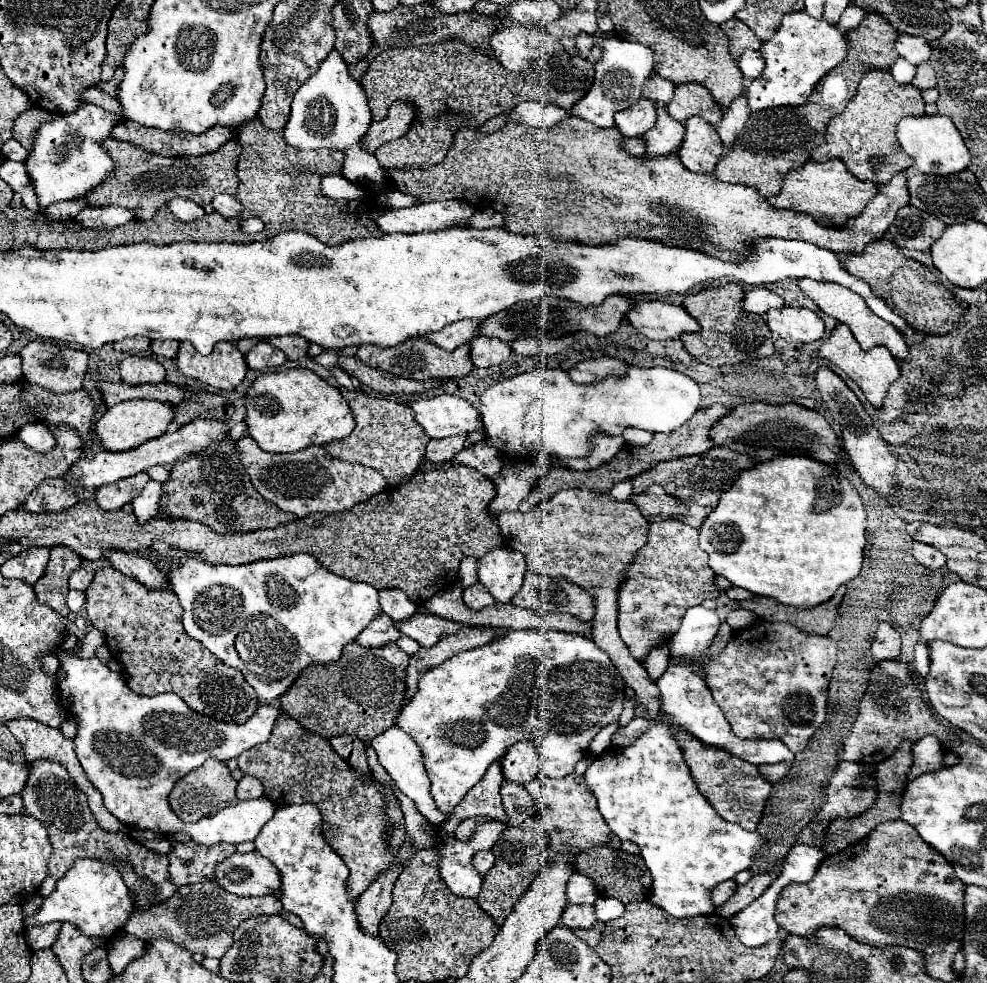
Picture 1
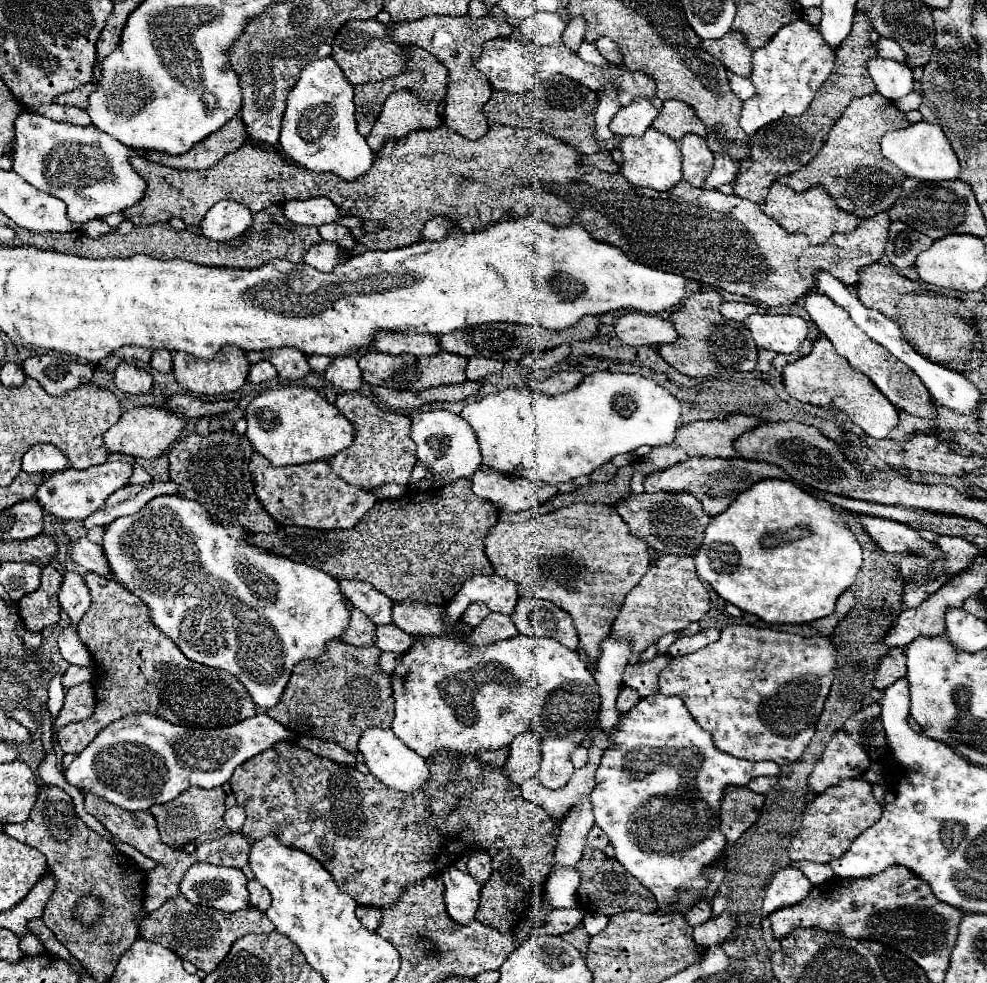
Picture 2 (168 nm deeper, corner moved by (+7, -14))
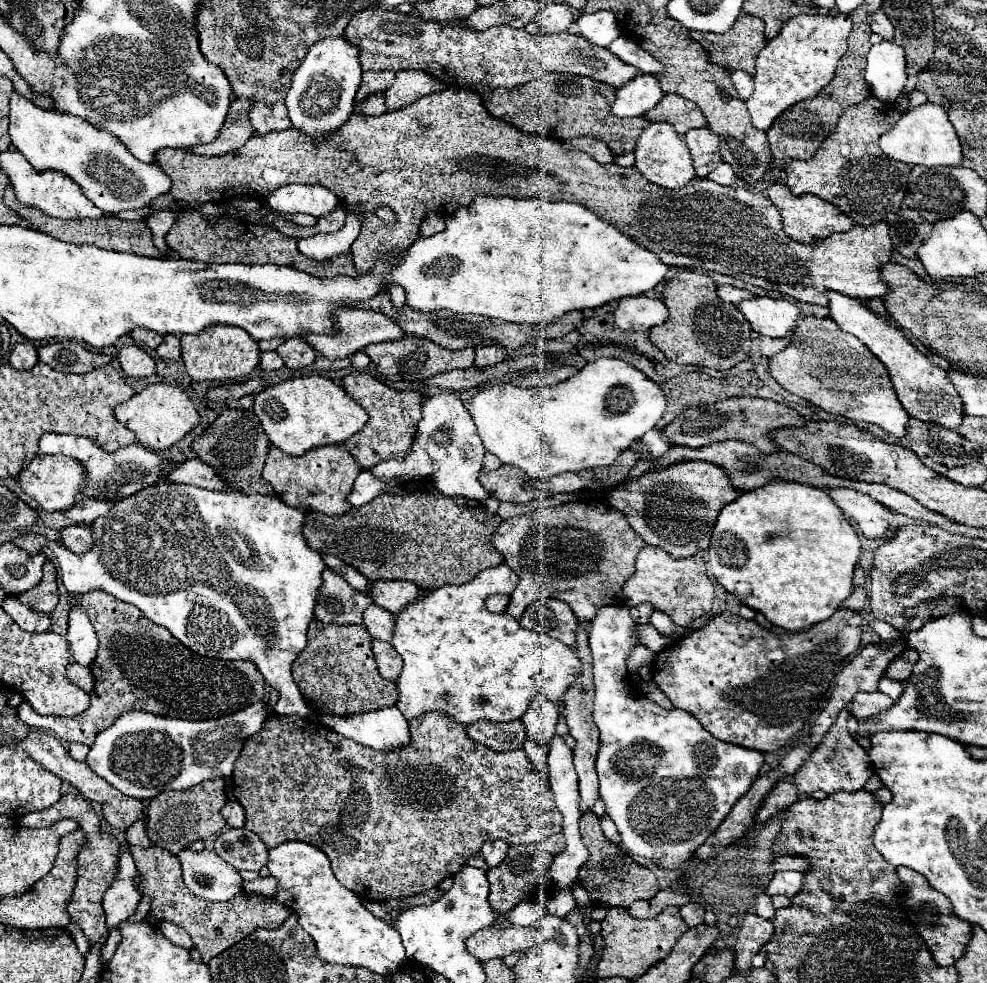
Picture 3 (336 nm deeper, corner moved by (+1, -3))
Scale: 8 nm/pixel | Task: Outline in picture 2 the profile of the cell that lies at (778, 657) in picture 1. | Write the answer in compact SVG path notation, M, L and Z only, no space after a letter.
M729 625L721 631L719 641L671 659L659 675L659 693L681 697L693 719L711 733L713 745L719 751L749 761L789 765L801 757L815 733L817 719L833 683L835 655L835 643L829 641L829 637L801 637L771 627Z

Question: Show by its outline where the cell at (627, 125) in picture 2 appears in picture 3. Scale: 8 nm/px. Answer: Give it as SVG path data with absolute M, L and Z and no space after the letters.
M641 74L615 92L615 102L611 110L615 116L621 116L621 118L645 116L645 112L655 108L661 98L663 98L663 92L657 86L655 76Z

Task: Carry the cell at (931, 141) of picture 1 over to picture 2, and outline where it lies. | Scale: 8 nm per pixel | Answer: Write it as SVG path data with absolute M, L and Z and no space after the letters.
M919 121L909 125L907 129L889 131L881 139L881 153L885 159L889 159L893 165L897 165L901 171L905 171L907 177L923 179L923 181L945 181L945 179L959 179L961 167L957 163L957 155L951 149L943 129L937 123Z

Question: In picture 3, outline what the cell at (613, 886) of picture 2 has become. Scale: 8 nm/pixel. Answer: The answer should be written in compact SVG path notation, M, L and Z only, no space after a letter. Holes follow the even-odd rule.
M593 812L581 816L581 838L589 850L589 860L585 862L585 868L581 868L581 886L587 890L593 906L603 906L603 908L629 906L635 900L647 900L659 892L659 884L657 884L655 874L649 868L637 864L617 844L609 842L603 836L601 826L599 826L599 818ZM615 860L619 860L619 862L615 862ZM631 866L633 866L633 872L631 872Z

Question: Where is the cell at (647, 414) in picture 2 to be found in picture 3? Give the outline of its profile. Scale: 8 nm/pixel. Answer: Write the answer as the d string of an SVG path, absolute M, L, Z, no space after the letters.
M599 358L599 360L587 364L583 370L579 370L575 376L571 376L571 378L567 378L567 380L555 384L555 386L547 386L547 388L519 388L519 386L513 386L513 384L497 384L497 386L479 390L469 400L469 414L475 420L475 426L477 426L477 432L479 432L479 438L483 442L485 450L489 450L491 454L495 454L503 464L511 464L511 466L521 468L529 478L541 478L541 480L547 480L547 478L563 474L563 472L581 472L581 470L587 470L587 468L613 464L615 458L623 450L627 450L633 440L641 438L647 430L651 430L651 428L657 426L657 422L665 414L665 410L667 410L667 396L665 396L665 392L651 378L647 378L641 370L633 368L631 364L627 364L623 360L615 360L615 358Z

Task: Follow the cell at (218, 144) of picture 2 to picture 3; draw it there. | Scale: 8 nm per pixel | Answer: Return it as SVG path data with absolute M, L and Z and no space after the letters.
M235 98L229 106L229 112L227 112L225 124L219 130L219 136L205 146L189 148L189 152L199 156L223 156L231 150L241 148L253 136L253 126L249 122L249 108L251 108L249 100Z

